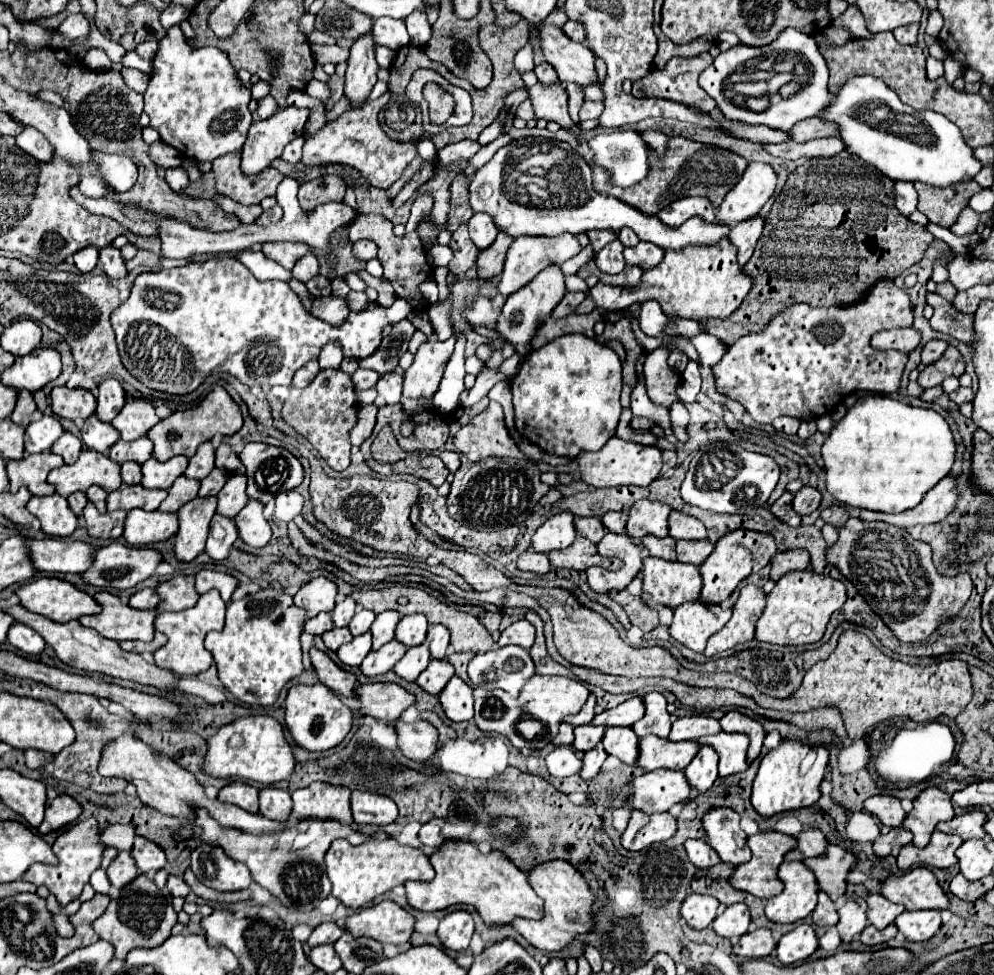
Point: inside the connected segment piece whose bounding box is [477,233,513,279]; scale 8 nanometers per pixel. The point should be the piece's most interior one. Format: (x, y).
(490, 262)

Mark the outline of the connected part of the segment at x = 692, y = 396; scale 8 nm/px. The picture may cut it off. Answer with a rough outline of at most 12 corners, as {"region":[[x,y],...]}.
{"region":[[689,363],[676,387],[678,399],[693,403],[701,389],[701,375]]}

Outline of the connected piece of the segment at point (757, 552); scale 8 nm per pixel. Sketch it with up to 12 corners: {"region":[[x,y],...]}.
{"region":[[735,529],[699,567],[701,601],[721,603],[777,553],[769,533]]}

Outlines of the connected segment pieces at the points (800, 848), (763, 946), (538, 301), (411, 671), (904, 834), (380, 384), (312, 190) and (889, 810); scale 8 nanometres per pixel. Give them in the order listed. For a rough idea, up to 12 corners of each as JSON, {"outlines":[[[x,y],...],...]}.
{"outlines":[[[817,827],[803,829],[785,861],[823,855],[827,839]],[[769,929],[745,933],[733,953],[741,959],[761,959],[775,949]],[[549,265],[511,293],[497,331],[529,353],[537,325],[561,301],[565,275]],[[427,643],[407,649],[393,671],[415,681],[429,665]],[[887,829],[875,839],[879,857],[895,853],[911,843],[907,829]],[[385,373],[377,381],[377,393],[389,405],[399,403],[403,375]],[[323,175],[301,183],[297,197],[305,211],[343,201],[345,181]],[[873,795],[865,809],[885,827],[899,827],[905,819],[901,801]]]}

